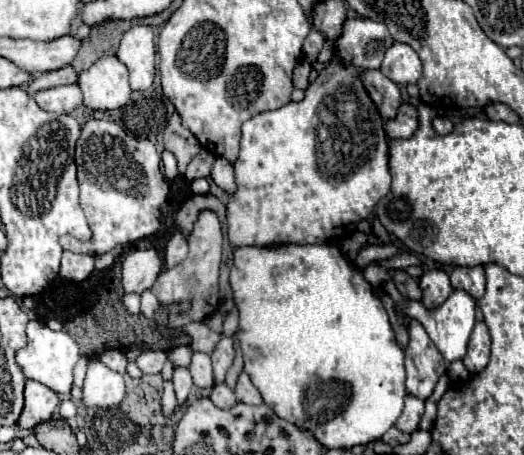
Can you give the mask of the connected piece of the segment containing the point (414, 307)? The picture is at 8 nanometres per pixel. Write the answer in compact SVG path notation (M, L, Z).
M392 281L383 283L385 292L400 306L400 310L402 310L406 316L410 316L410 318L416 318L416 320L426 328L430 340L436 344L436 348L440 350L440 354L444 356L444 360L446 360L446 362L460 360L460 358L466 354L466 344L468 344L470 332L472 332L474 322L476 322L476 300L474 300L468 292L454 290L454 292L448 296L448 300L446 300L444 304L440 304L440 306L434 308L434 310L426 310L420 302L402 298L395 287Z

